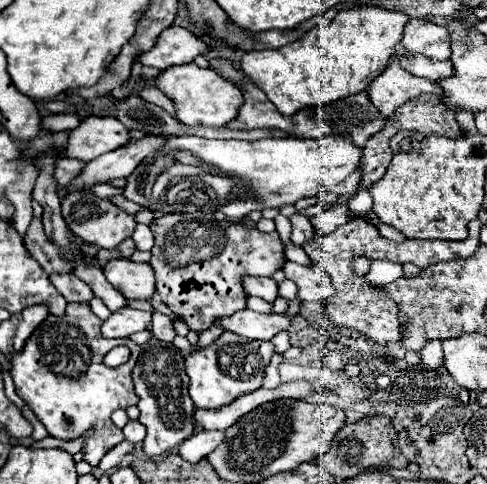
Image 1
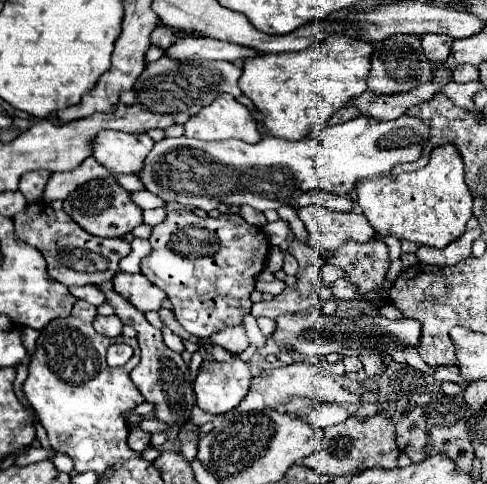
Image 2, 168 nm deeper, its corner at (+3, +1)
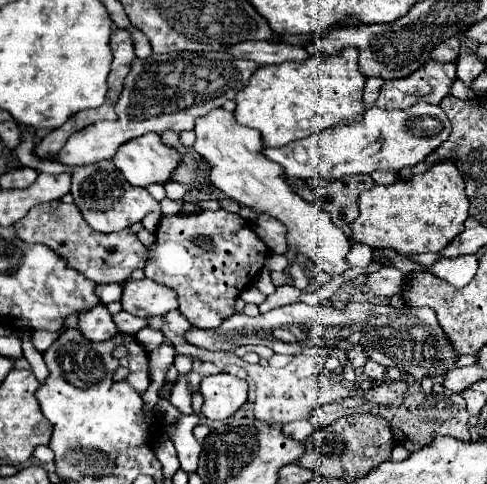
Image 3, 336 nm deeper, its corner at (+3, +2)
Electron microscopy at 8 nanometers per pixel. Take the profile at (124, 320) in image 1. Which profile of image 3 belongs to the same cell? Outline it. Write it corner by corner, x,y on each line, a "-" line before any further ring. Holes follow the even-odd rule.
103,304
95,306
95,310
89,310
87,314
81,314
77,322
77,330
91,342
105,342
121,334
113,324
109,310

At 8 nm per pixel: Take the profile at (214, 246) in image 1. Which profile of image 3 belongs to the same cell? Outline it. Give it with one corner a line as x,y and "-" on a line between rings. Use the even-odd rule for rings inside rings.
201,210
199,214
173,214
163,216
157,232
155,244
149,246
151,262
145,266
145,276
161,282
177,292
179,312
193,324
203,328
215,328
223,318
235,314
235,298
255,280
257,272
263,268
263,262
269,254
269,248
263,240
257,238
253,228
239,216
227,210

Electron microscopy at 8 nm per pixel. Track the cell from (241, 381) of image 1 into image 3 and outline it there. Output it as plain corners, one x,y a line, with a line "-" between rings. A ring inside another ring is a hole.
215,374
215,376
207,376
201,380
201,394
205,398
203,402
203,414
209,420
225,420
229,416
233,416
245,402
247,402
247,382
239,380
237,376
231,374

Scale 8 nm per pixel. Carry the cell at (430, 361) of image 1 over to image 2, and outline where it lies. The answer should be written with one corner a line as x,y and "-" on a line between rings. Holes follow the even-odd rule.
441,365
441,367
435,367
435,377
437,377
439,381
453,381
453,383
461,383
457,365

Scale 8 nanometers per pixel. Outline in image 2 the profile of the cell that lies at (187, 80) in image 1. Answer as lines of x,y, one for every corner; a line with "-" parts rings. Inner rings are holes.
221,93
211,105
201,107
199,115
189,117
185,135
205,141
241,139
245,143
257,143
261,139
251,111
229,93

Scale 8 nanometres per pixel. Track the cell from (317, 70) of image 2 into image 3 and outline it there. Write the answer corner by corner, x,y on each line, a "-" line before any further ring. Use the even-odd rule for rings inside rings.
347,48
337,56
311,56
303,64
285,62
279,66
261,66
251,76
249,86
235,96
235,120
243,126
257,128
269,148
281,148
345,122
359,122
365,112
365,76
359,72
357,58
359,52

